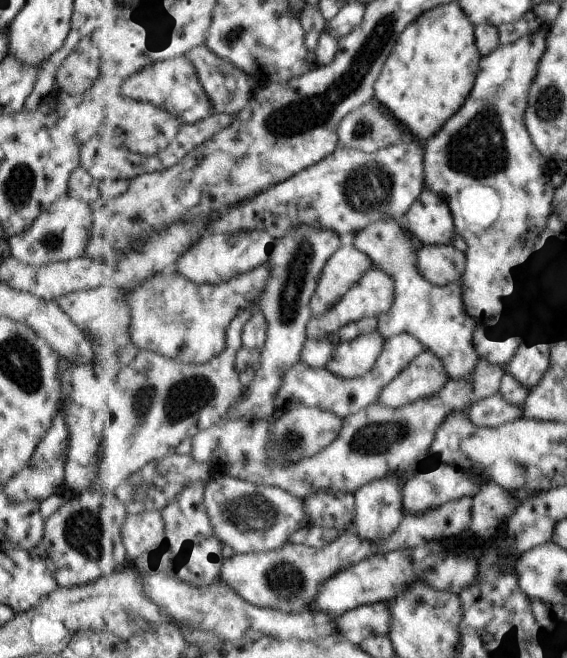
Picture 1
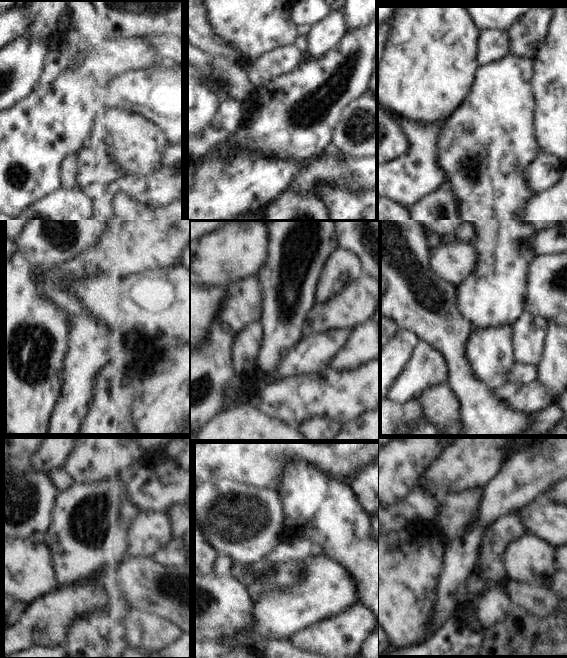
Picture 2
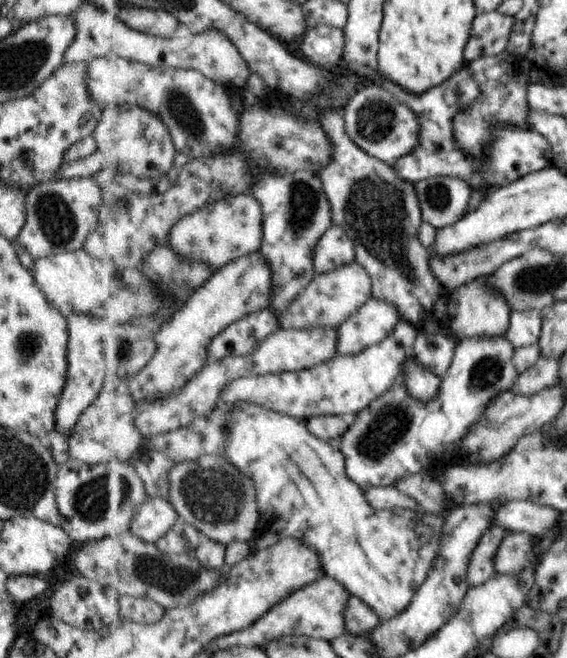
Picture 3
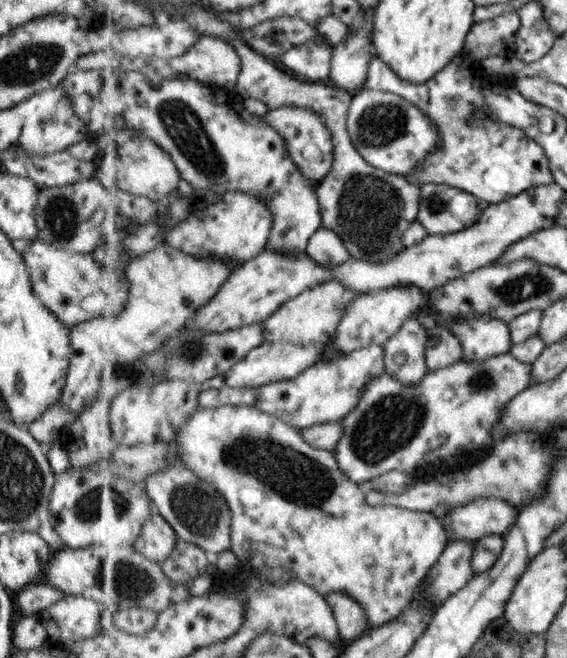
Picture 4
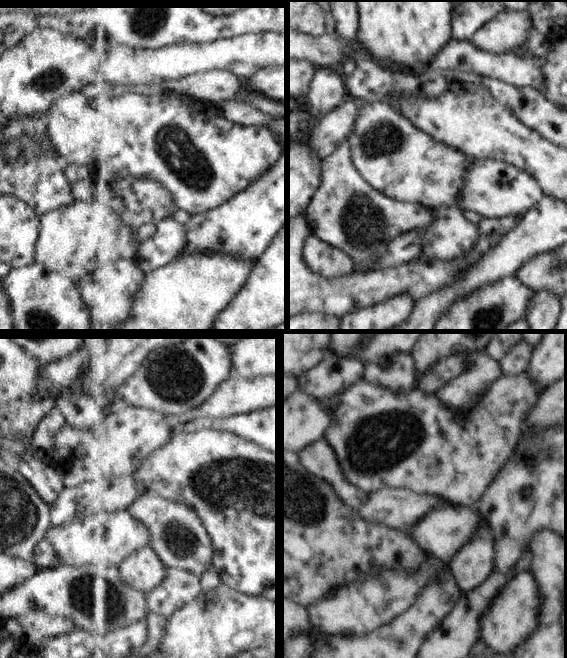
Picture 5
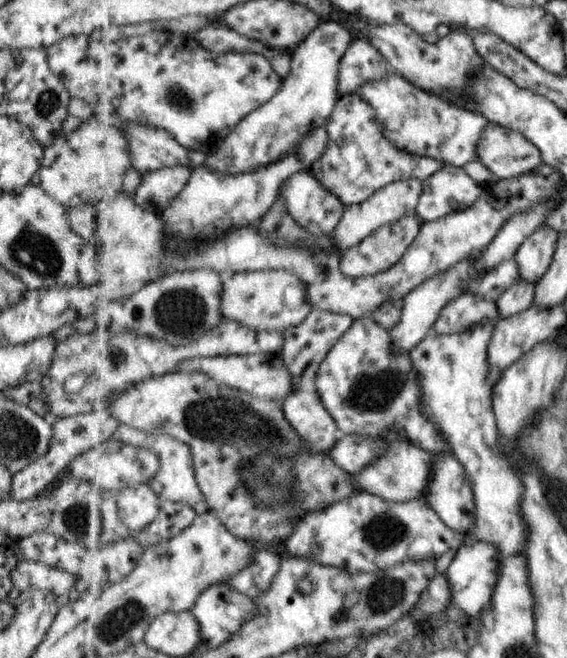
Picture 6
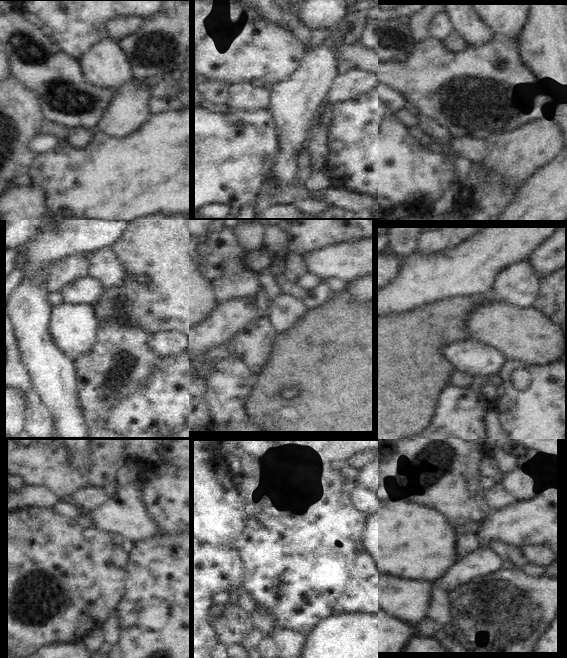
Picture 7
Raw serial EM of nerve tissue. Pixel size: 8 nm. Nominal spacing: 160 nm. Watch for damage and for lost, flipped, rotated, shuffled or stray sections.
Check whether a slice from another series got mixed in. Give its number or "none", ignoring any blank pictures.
7

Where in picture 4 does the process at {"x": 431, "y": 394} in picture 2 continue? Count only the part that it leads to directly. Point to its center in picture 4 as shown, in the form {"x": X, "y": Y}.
{"x": 405, "y": 353}

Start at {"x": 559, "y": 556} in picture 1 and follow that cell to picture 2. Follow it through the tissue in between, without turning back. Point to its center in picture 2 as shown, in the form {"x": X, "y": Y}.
{"x": 530, "y": 560}

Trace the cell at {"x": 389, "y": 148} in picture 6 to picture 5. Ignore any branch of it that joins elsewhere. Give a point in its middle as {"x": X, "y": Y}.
{"x": 348, "y": 212}

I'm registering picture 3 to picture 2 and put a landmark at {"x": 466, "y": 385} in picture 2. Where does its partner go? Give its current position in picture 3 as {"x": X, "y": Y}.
{"x": 466, "y": 383}

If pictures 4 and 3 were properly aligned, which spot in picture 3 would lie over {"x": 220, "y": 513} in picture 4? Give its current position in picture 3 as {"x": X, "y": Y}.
{"x": 224, "y": 498}

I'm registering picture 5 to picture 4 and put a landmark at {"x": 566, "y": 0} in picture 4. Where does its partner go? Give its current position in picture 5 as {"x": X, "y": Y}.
{"x": 564, "y": 14}

